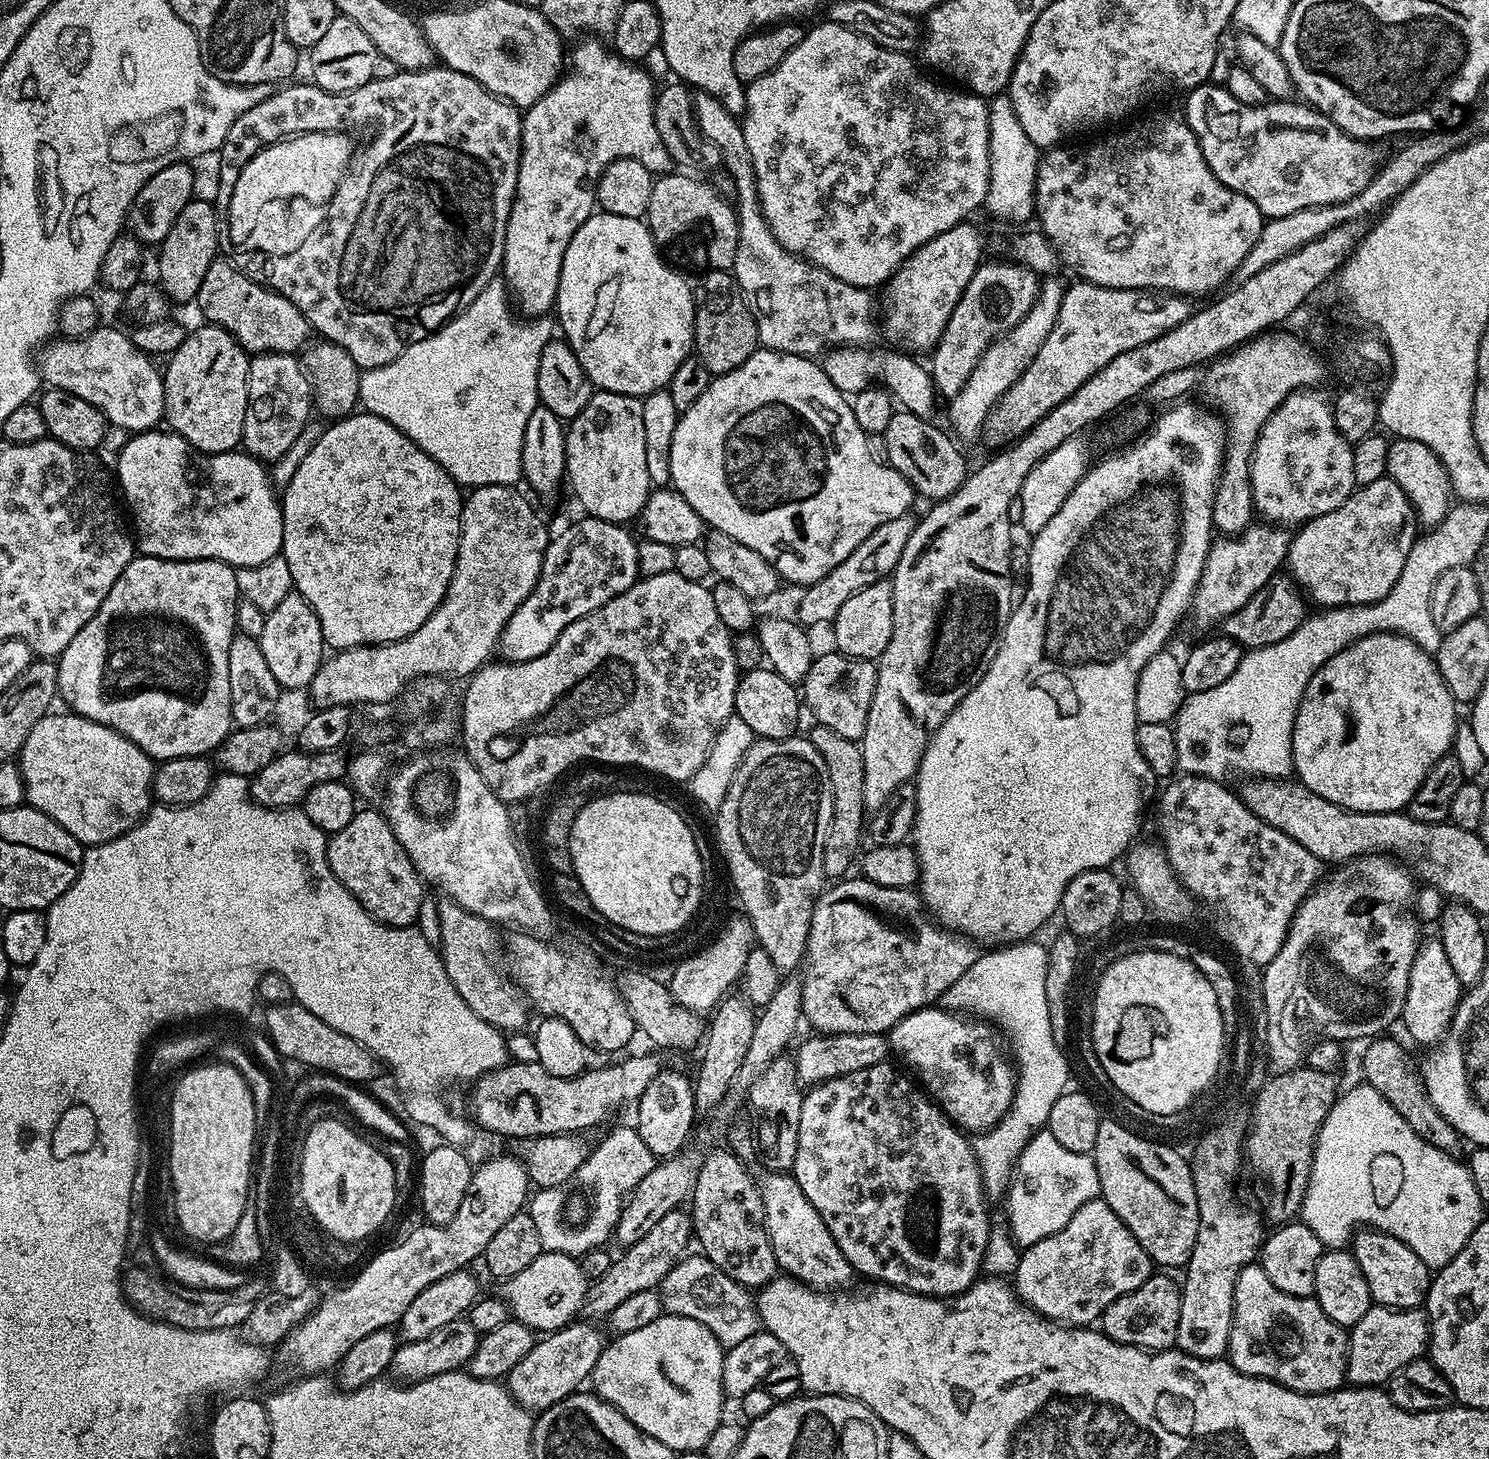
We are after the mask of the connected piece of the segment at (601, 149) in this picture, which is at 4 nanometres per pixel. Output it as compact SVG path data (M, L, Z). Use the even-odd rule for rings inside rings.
M584 38L580 42L581 44L573 52L571 49L570 63L567 65L566 71L561 75L560 79L557 80L556 85L542 99L528 107L522 116L518 186L516 187L516 197L510 210L510 218L506 222L502 279L508 286L508 294L515 311L524 318L535 318L553 311L556 295L558 294L558 278L562 274L562 258L566 254L566 246L570 246L570 238L574 238L578 226L582 226L582 222L586 222L594 215L594 209L597 207L596 187L606 168L616 160L642 158L646 170L650 170L654 174L664 174L671 169L668 167L673 167L674 164L672 155L666 150L666 146L662 146L662 137L658 134L658 126L654 120L656 93L658 91L657 85L652 85L651 78L640 69L643 67L639 63L625 60L623 56L616 55L615 51L607 43L601 42L596 38Z

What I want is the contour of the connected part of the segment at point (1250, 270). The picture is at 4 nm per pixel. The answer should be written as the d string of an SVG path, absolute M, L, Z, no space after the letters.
M1441 130L1426 132L1411 139L1414 141L1400 149L1393 160L1388 160L1385 164L1383 161L1372 176L1372 181L1358 194L1354 194L1354 198L1350 198L1346 202L1307 208L1298 210L1294 214L1271 217L1265 223L1262 234L1258 234L1258 242L1254 242L1250 254L1246 254L1246 258L1240 264L1240 269L1236 271L1235 283L1242 284L1248 278L1254 278L1254 274L1258 274L1258 270L1266 270L1266 266L1294 254L1302 246L1322 238L1322 234L1334 230L1340 224L1368 218L1371 212L1379 213L1381 210L1387 209L1388 205L1398 199L1419 176L1426 174L1426 170L1430 170L1430 166L1442 162L1442 158L1446 158L1456 149L1464 147L1466 137L1462 133L1463 131L1460 130Z

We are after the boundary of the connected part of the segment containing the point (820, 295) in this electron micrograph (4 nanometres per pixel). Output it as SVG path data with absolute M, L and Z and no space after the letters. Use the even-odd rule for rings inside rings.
M697 91L694 99L696 123L700 125L700 133L710 142L714 142L714 146L720 148L720 163L723 171L728 171L732 178L732 186L736 190L734 207L737 211L738 246L730 271L735 276L748 303L748 309L752 311L752 316L756 320L760 344L773 352L785 352L809 358L819 357L820 351L823 353L825 350L841 346L871 345L875 341L872 339L875 338L876 332L878 336L878 304L876 308L875 302L872 301L873 293L866 288L850 286L842 282L842 278L834 278L834 274L817 268L815 264L809 264L804 257L787 252L781 246L778 238L774 238L760 205L758 182L754 174L754 158L750 158L750 146L746 146L743 123L709 92Z

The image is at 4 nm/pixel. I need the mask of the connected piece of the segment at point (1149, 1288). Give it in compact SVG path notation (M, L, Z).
M1153 1274L1138 1290L1122 1294L1107 1308L1098 1324L1104 1335L1119 1344L1129 1344L1145 1350L1168 1350L1175 1345L1180 1313L1181 1285L1171 1280L1168 1274Z

